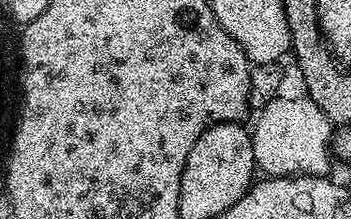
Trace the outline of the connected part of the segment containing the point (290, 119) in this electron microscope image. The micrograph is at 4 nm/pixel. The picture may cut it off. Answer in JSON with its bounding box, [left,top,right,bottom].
[251,98,333,177]

